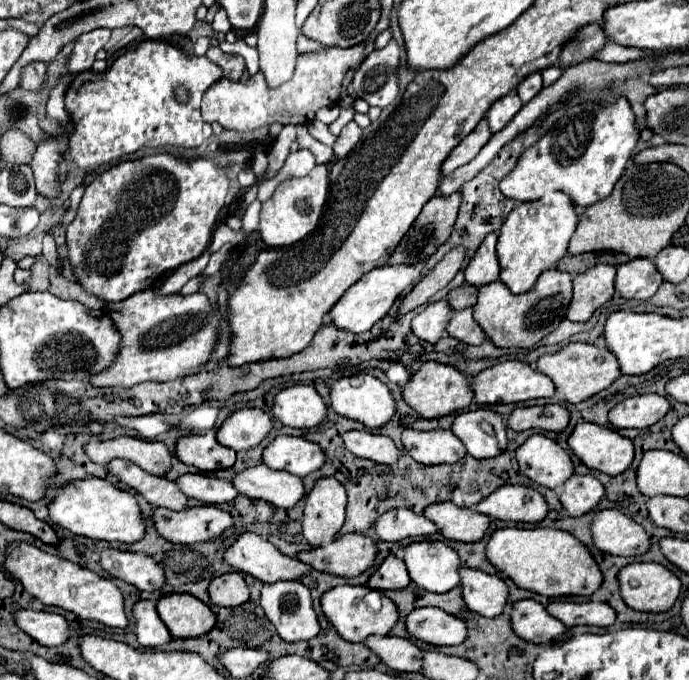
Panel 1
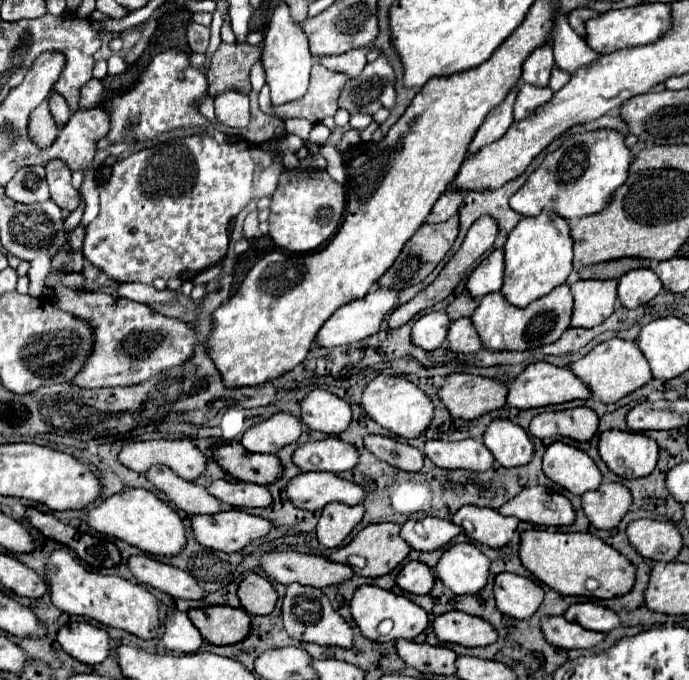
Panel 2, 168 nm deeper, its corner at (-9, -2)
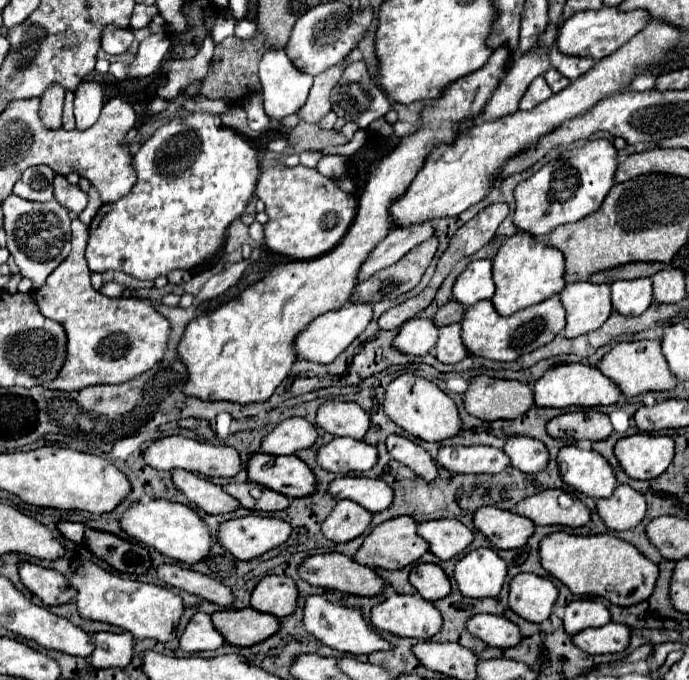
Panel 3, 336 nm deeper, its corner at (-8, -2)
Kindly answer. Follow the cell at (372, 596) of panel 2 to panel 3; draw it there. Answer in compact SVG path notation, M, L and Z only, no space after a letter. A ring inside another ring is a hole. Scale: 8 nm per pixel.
M391 594L371 608L371 624L395 636L429 640L441 628L441 614L421 596Z

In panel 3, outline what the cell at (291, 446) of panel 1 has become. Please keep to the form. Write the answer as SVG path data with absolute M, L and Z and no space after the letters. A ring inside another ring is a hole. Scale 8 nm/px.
M333 438L317 452L317 464L335 474L367 472L377 462L377 448L355 438Z

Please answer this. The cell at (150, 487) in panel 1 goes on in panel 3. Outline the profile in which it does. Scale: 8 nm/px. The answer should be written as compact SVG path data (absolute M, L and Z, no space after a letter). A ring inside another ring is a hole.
M173 470L171 480L193 506L205 510L207 514L229 514L239 506L237 500L225 494L221 486L209 482L203 476L195 476L185 470Z

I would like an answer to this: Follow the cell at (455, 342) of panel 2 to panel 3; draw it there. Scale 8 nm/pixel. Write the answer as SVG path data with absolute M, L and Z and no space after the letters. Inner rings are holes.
M449 324L449 326L439 328L439 340L433 354L443 364L455 364L469 356L461 340L461 324Z

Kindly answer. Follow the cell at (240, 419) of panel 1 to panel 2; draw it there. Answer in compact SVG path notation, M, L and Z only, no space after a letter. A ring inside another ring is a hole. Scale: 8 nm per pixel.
M280 412L268 420L252 426L244 434L242 444L250 452L260 452L260 454L278 452L280 448L294 444L300 438L300 434L302 434L300 420L292 414Z

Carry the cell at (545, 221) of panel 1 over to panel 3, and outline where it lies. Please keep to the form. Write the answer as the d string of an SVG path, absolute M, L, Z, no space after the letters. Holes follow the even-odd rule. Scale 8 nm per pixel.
M519 230L505 244L499 248L497 256L493 258L493 278L495 278L495 296L491 302L495 304L497 312L503 316L515 314L527 306L539 304L549 296L559 294L565 288L565 258L561 250L537 240L537 236Z

